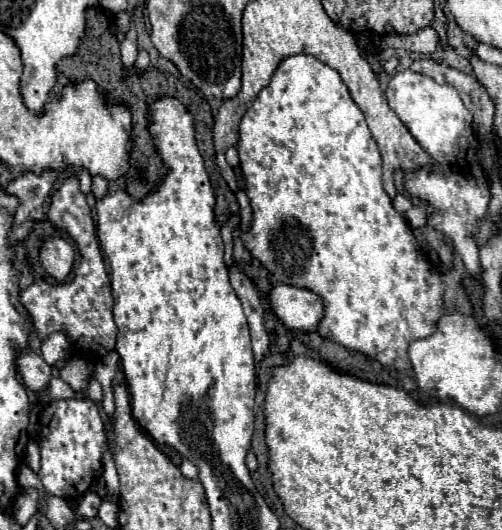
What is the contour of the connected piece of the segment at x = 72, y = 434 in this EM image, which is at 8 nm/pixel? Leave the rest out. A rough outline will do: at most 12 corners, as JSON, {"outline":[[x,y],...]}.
{"outline":[[54,400],[40,482],[78,498],[102,468],[104,420],[92,400]]}

